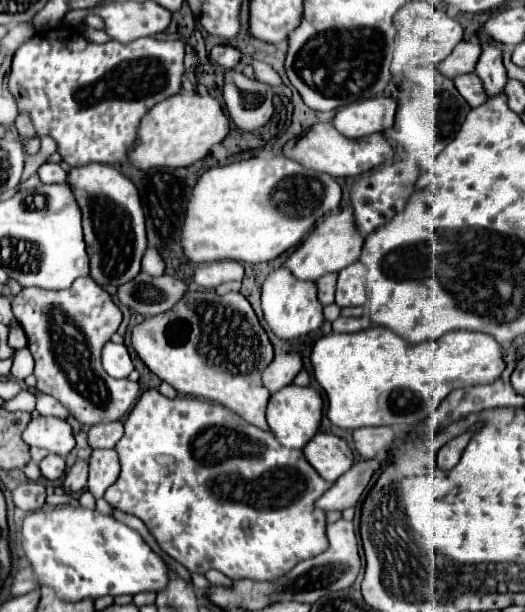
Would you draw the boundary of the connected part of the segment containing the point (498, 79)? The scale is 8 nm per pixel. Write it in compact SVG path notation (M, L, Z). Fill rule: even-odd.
M483 44L483 54L477 62L475 72L483 80L483 88L487 92L487 98L493 98L503 92L505 82L507 82L507 70L501 62L501 50L497 50L489 44Z

